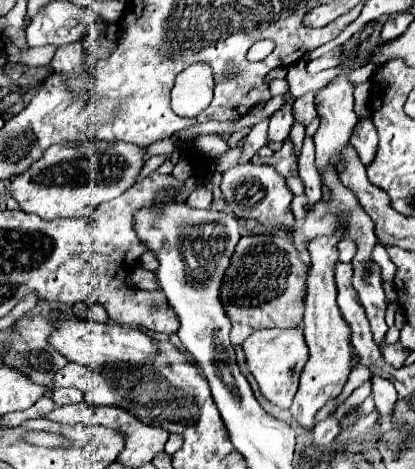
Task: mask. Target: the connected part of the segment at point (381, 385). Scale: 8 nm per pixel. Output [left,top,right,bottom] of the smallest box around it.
[371,377,397,431]

